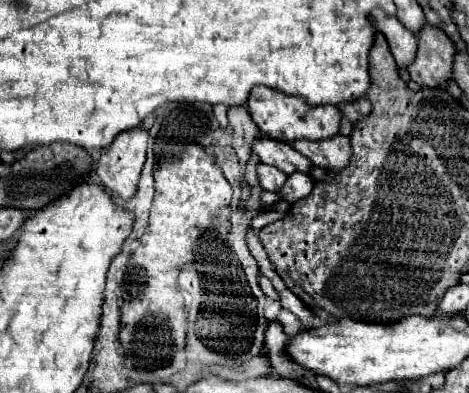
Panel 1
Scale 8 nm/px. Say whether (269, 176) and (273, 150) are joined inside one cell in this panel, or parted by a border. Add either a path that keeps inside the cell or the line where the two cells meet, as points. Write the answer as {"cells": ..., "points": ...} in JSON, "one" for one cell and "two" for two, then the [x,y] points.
{"cells":"two","points":[[261,163],[273,165],[289,176]]}

